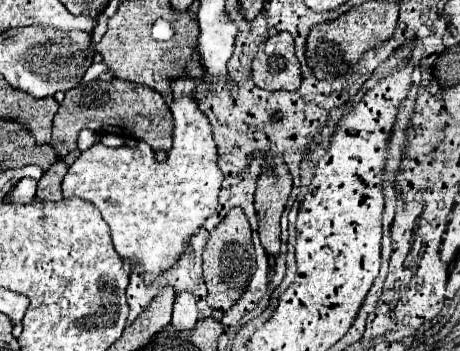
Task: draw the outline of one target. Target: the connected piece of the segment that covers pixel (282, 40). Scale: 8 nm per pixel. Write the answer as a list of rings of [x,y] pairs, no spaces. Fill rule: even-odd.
[[[279,32],[261,44],[253,58],[253,80],[263,90],[299,90],[301,66],[289,32]]]

